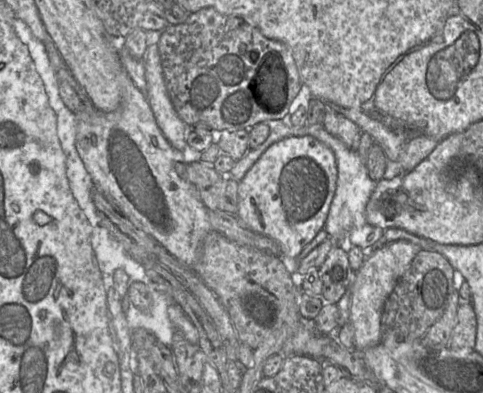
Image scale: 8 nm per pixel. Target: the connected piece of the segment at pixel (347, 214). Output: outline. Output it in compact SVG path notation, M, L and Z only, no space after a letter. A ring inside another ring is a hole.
M269 124L270 133L267 139L254 150L249 150L240 160L235 162L226 178L240 182L247 171L255 164L260 156L274 143L289 137L312 136L327 145L333 152L337 166L336 190L332 199L327 219L323 230L329 237L338 242L347 242L350 246L368 249L377 240L378 235L385 229L370 225L365 217L366 205L375 189L376 182L371 180L365 163L356 151L346 147L346 145L338 138L329 134L321 125L294 127L286 125ZM368 234L366 240L364 237Z

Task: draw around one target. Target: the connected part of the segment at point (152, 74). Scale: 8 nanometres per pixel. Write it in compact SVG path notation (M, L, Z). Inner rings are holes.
M149 45L143 57L146 98L155 121L172 147L182 151L187 146L190 129L178 116L170 100L157 45Z

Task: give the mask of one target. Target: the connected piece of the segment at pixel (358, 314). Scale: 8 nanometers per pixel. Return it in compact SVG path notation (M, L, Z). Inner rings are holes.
M394 241L367 256L362 267L354 274L350 285L349 322L354 327L357 351L363 352L382 340L380 322L385 301L420 250L418 245L409 241Z

